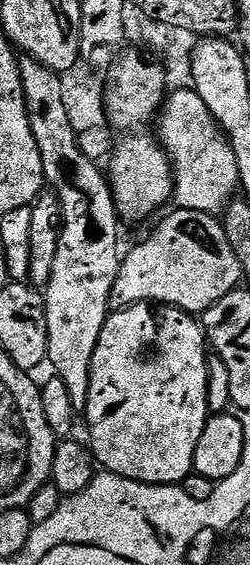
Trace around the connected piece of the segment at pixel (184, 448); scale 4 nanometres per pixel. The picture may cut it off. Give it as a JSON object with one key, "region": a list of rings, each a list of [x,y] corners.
{"region":[[[134,304],[131,308],[113,311],[104,323],[102,334],[98,338],[98,346],[94,350],[94,358],[90,366],[90,390],[88,391],[88,436],[92,439],[90,451],[99,467],[105,472],[113,472],[122,478],[137,480],[143,484],[183,485],[187,476],[193,475],[194,450],[198,450],[198,438],[202,438],[202,430],[210,415],[208,410],[208,361],[210,348],[206,343],[206,333],[201,321],[195,315],[184,312],[181,308],[165,307],[164,320],[156,312],[152,304]]]}

